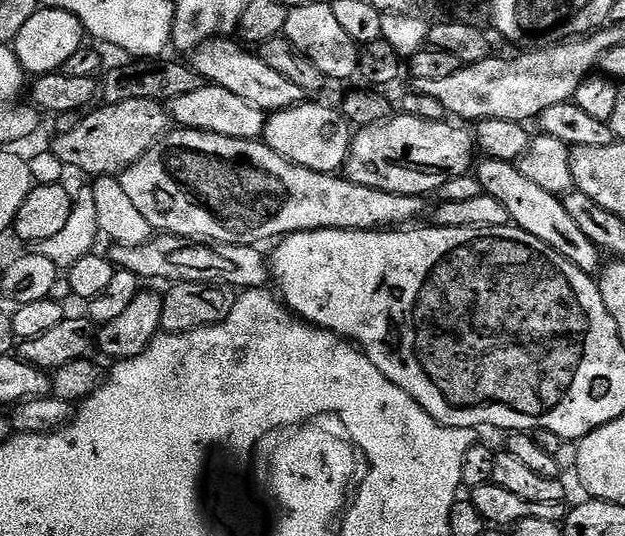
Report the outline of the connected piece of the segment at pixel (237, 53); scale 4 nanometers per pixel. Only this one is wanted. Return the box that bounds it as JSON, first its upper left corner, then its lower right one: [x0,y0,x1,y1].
[189,37,305,115]

